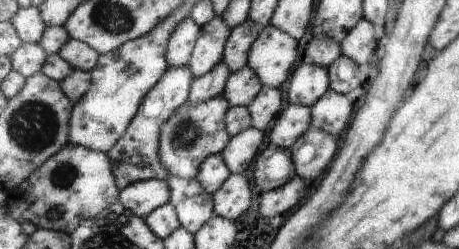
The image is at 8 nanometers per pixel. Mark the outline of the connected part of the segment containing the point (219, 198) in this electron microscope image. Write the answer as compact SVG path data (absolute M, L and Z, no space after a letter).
M233 174L212 193L215 213L229 221L235 221L251 207L251 187L244 174Z

